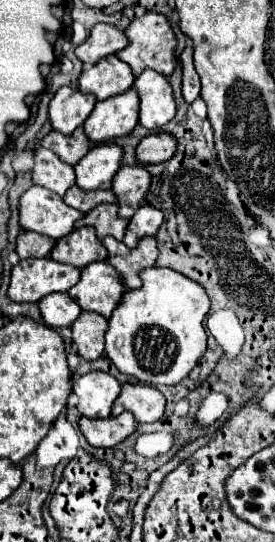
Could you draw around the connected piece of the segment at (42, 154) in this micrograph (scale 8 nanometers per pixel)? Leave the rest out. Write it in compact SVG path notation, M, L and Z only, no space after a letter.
M39 147L35 151L35 167L33 167L33 183L45 187L59 197L67 193L69 187L75 185L73 165L67 165L57 157L57 153Z

